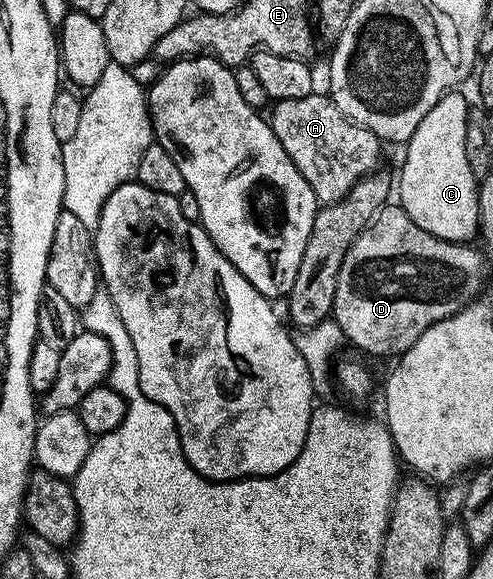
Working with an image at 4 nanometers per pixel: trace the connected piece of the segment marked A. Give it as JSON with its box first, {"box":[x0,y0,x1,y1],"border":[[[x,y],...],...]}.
{"box":[267,94,383,205],"border":[[[314,94],[307,98],[287,98],[276,101],[272,108],[273,113],[268,113],[267,119],[275,138],[279,138],[283,150],[287,150],[287,154],[291,158],[291,162],[295,162],[299,174],[303,174],[303,178],[307,178],[311,190],[322,205],[339,202],[355,186],[355,182],[359,182],[370,172],[378,171],[380,164],[377,163],[381,160],[383,141],[371,129],[347,119],[339,110],[339,106],[335,106],[332,96]]]}

